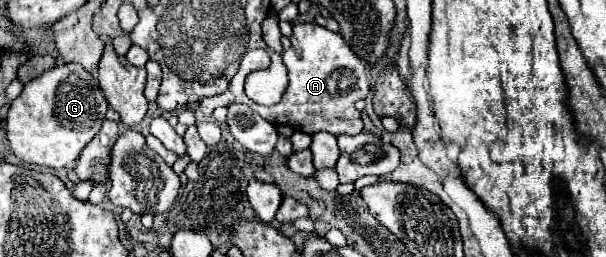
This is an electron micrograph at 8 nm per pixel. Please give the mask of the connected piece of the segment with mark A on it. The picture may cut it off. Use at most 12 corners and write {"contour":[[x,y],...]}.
{"contour":[[294,24],[288,88],[264,108],[244,94],[252,50],[202,114],[246,104],[306,134],[362,132],[364,60],[336,32]]}

